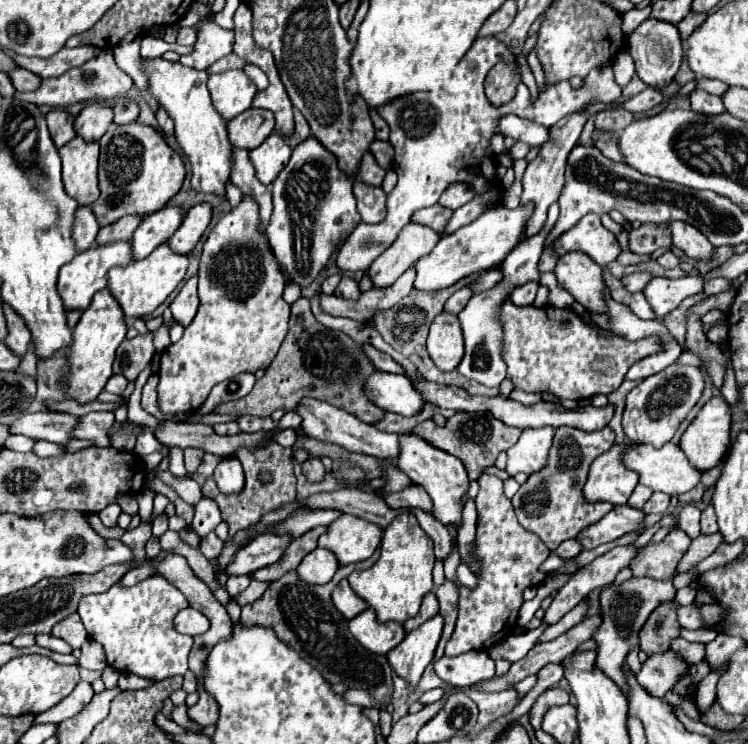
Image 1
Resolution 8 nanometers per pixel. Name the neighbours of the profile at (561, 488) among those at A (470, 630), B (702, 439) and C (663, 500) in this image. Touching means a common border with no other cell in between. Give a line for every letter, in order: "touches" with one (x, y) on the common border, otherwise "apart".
A: touches (526, 529)
B: apart
C: apart

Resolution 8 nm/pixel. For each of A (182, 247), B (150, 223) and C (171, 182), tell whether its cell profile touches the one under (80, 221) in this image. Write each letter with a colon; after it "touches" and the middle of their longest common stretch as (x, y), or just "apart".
A: apart
B: apart
C: touches (94, 216)

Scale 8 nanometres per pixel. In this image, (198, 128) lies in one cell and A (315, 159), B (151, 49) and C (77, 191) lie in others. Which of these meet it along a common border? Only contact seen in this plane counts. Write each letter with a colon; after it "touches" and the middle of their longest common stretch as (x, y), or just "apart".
A: apart
B: touches (150, 57)
C: apart

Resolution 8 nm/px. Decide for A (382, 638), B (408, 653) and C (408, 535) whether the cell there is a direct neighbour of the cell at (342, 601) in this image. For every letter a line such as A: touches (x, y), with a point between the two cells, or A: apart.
A: touches (358, 614)
B: apart
C: touches (356, 593)

